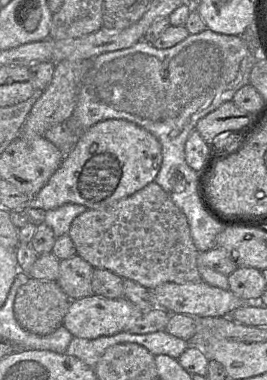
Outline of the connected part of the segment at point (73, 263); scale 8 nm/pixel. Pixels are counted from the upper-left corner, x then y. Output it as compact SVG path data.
M79 255L60 260L58 284L70 300L78 300L93 294L94 267Z

